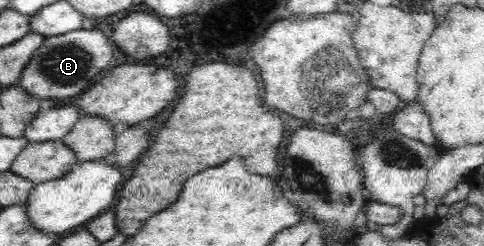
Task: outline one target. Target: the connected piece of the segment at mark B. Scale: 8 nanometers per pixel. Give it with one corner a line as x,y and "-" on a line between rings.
78,29
46,38
25,67
19,85
28,93
45,99
46,103
50,98
65,99
79,95
91,87
92,80
100,77
111,63
113,53
109,37
99,29

